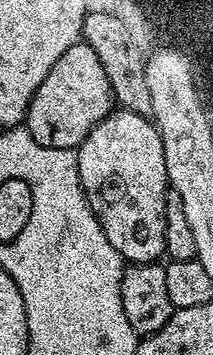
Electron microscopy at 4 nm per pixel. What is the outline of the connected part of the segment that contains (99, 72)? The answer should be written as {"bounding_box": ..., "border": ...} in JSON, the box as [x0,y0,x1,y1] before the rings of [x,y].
{"bounding_box":[24,41,115,149],"border":[[[79,41],[75,45],[71,45],[71,49],[67,49],[67,53],[63,53],[63,57],[59,57],[59,61],[55,61],[55,65],[51,65],[51,73],[47,73],[47,77],[43,77],[43,85],[39,85],[29,106],[29,111],[25,114],[24,126],[29,128],[31,137],[35,137],[35,141],[39,141],[39,145],[47,145],[55,149],[64,147],[76,149],[89,136],[91,129],[95,129],[95,125],[99,125],[99,121],[106,119],[114,107],[115,100],[111,81],[107,81],[107,73],[103,71],[103,65],[99,61],[99,57],[95,55],[95,49],[91,49],[83,41]]]}

